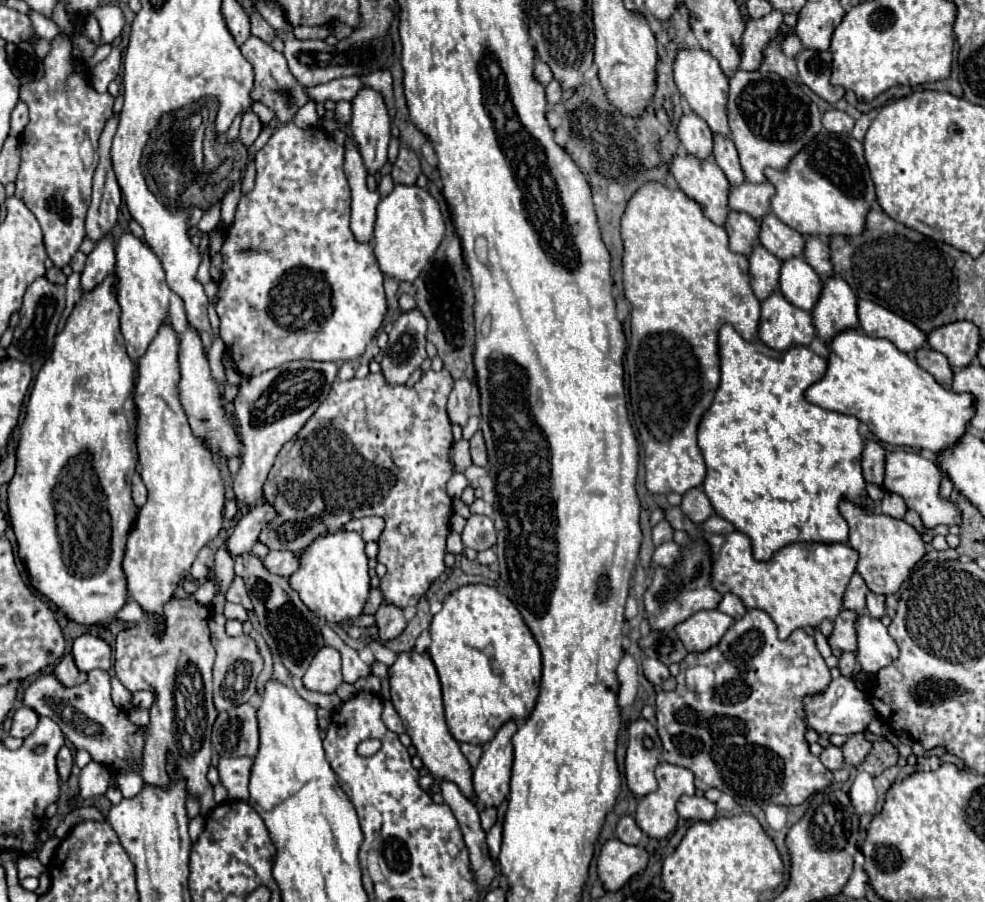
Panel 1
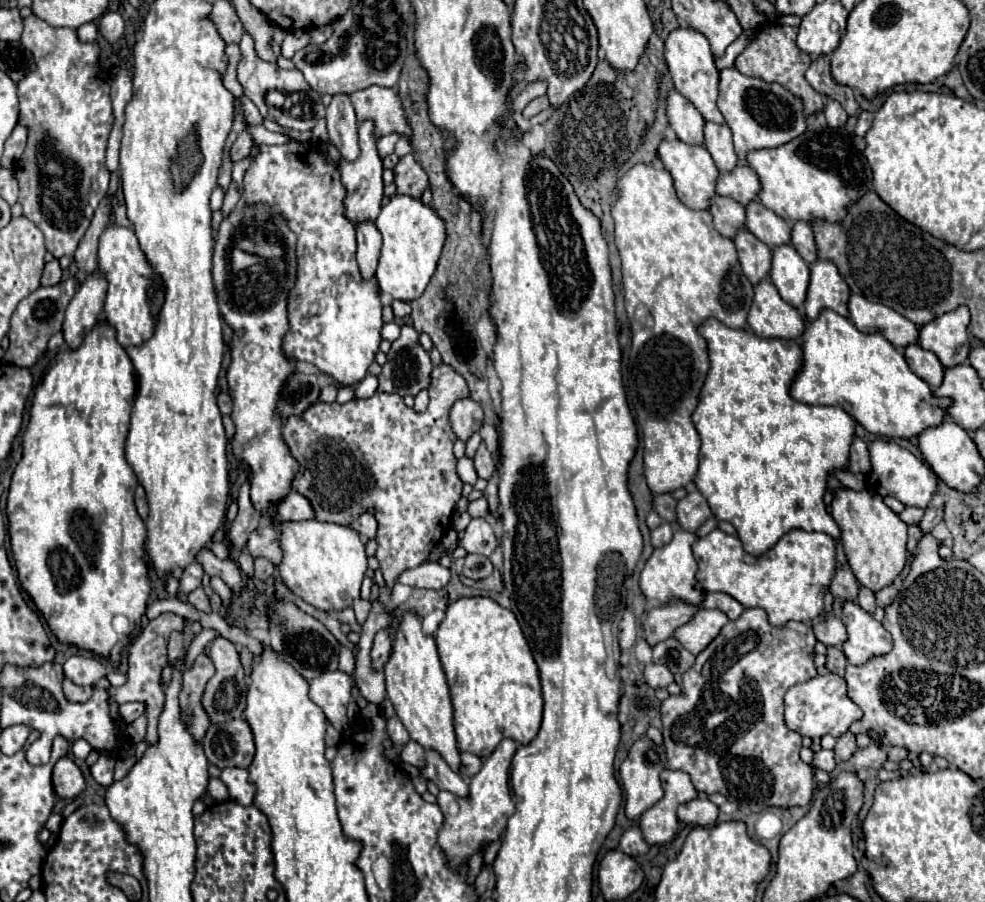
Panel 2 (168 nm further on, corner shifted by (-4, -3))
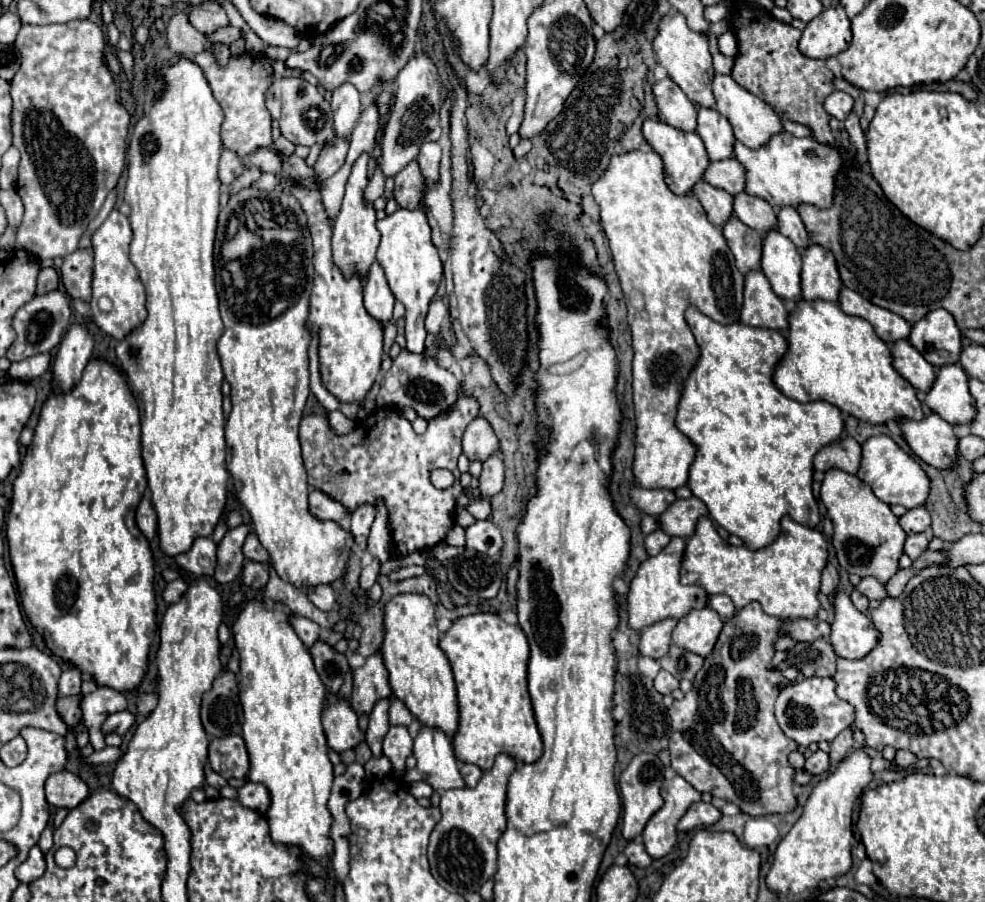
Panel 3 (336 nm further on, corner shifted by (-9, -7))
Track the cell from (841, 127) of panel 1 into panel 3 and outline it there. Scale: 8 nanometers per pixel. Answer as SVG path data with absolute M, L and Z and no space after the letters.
M835 90L831 92L827 98L825 98L825 110L835 116L837 120L845 120L853 108L853 98L847 94L847 92L841 92L841 90Z

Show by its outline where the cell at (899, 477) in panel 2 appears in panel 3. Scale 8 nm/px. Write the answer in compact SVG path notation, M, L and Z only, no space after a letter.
M873 436L863 442L861 466L857 470L857 476L865 484L869 484L875 496L885 504L901 504L905 508L917 508L917 506L923 506L923 500L927 500L927 492L929 492L927 474L889 436Z

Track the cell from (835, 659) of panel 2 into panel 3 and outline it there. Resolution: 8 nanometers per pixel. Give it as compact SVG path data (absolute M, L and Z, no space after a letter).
M819 638L815 642L797 642L793 648L787 648L785 658L785 662L791 668L797 668L805 678L833 676L835 660L837 656L829 644L829 638Z

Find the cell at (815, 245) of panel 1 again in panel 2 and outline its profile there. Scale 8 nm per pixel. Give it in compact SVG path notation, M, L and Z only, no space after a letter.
M796 222L792 226L792 246L798 250L798 254L808 264L814 264L818 260L818 248L816 248L814 232L812 232L812 226L808 222Z

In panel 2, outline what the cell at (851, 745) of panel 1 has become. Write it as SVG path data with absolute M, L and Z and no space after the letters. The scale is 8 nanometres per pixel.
M846 732L846 736L840 736L836 740L834 752L836 752L836 760L848 760L854 752L858 750L856 746L856 736L852 732Z

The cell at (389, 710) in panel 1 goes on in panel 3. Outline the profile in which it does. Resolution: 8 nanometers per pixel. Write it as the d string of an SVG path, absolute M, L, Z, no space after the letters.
M391 726L385 742L383 742L383 754L391 760L393 770L397 774L403 774L405 760L413 752L413 738L409 736L405 726Z

